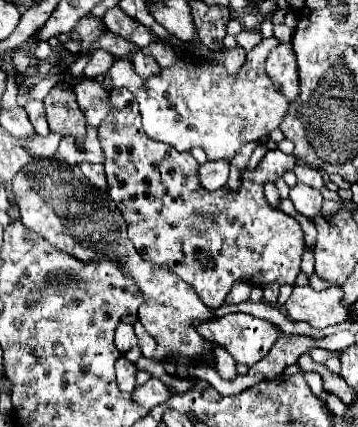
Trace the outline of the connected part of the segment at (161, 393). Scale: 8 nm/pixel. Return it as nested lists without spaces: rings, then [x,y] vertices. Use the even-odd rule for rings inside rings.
[[[153,377],[153,379],[149,379],[145,385],[135,387],[133,395],[135,395],[135,401],[137,401],[139,405],[151,409],[151,407],[157,407],[157,405],[165,403],[165,401],[171,397],[171,387]]]

